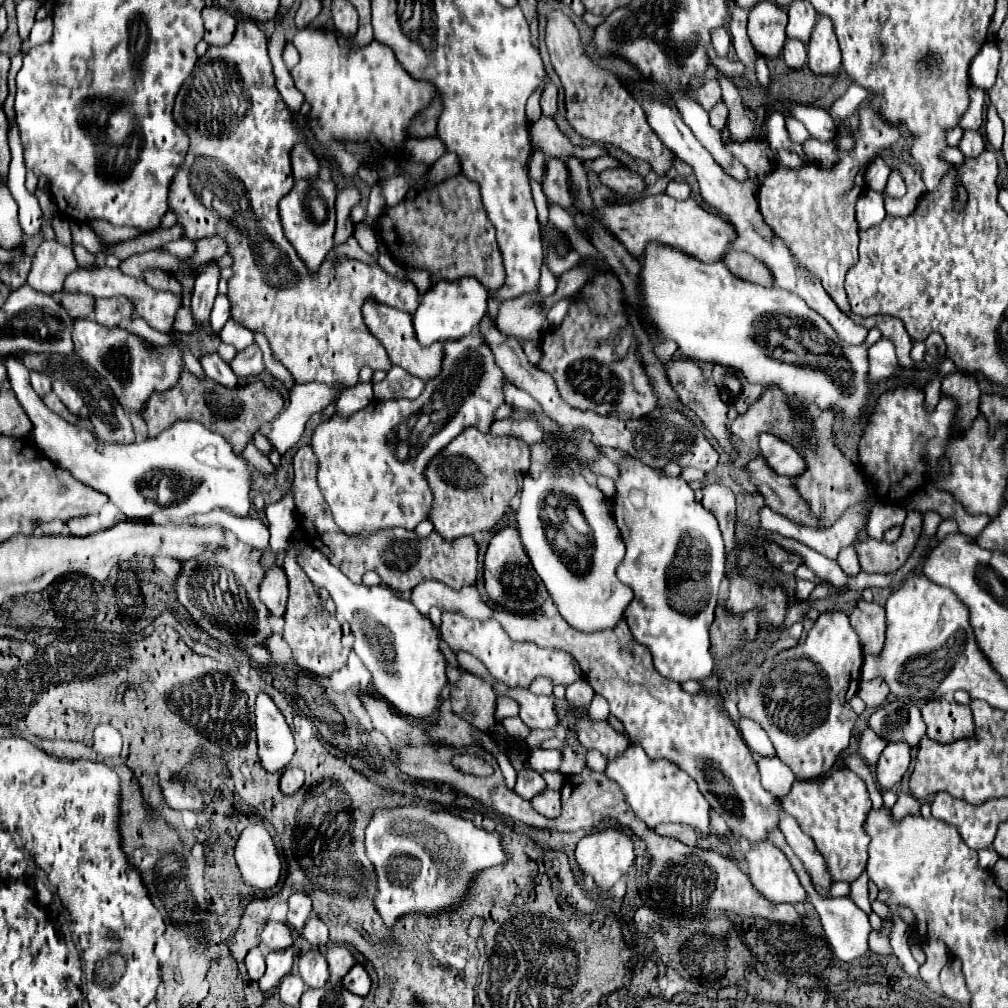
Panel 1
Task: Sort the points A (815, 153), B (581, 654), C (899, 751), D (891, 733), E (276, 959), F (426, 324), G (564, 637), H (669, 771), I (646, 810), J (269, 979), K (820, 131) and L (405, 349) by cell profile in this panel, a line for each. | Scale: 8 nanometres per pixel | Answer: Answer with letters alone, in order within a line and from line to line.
A
B G
C
D
E J
F
H I
K
L

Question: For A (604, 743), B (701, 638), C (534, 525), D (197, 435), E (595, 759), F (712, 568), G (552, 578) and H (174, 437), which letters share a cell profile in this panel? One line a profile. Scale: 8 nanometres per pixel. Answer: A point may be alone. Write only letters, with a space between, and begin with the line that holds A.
A
B F
C G
D H
E

